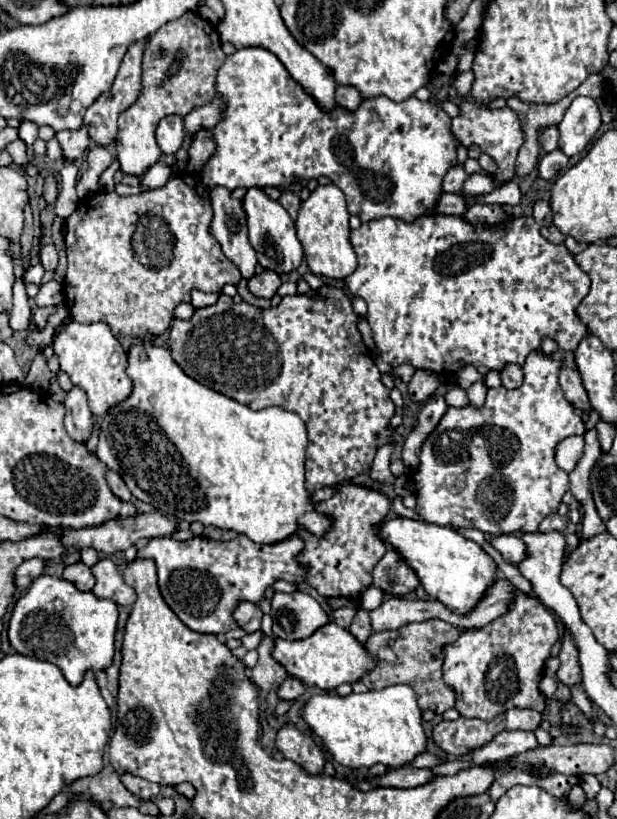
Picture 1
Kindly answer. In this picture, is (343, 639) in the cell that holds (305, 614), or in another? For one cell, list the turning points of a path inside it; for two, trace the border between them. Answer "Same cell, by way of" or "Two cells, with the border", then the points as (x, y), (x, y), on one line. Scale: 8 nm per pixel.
Two cells, with the border (275, 638), (301, 641), (313, 635), (320, 627), (324, 627), (331, 620)

